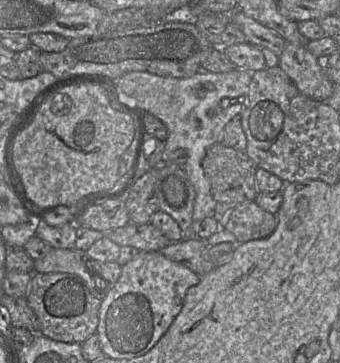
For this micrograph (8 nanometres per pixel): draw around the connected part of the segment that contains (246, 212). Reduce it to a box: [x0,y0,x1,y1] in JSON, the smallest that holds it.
[221,201,276,243]

